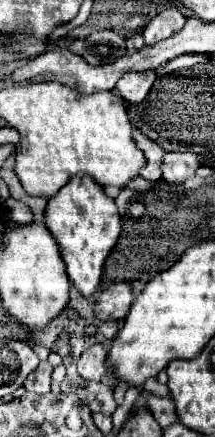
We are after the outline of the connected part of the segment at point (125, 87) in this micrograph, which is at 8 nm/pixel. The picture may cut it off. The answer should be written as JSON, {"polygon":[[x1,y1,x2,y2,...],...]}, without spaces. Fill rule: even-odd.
{"polygon":[[146,71,126,73,126,77,122,77,118,81,116,91,122,95,122,99,128,105,140,105,146,99,146,95,148,95,154,79,156,79,154,71,150,71,150,73,146,73]]}

